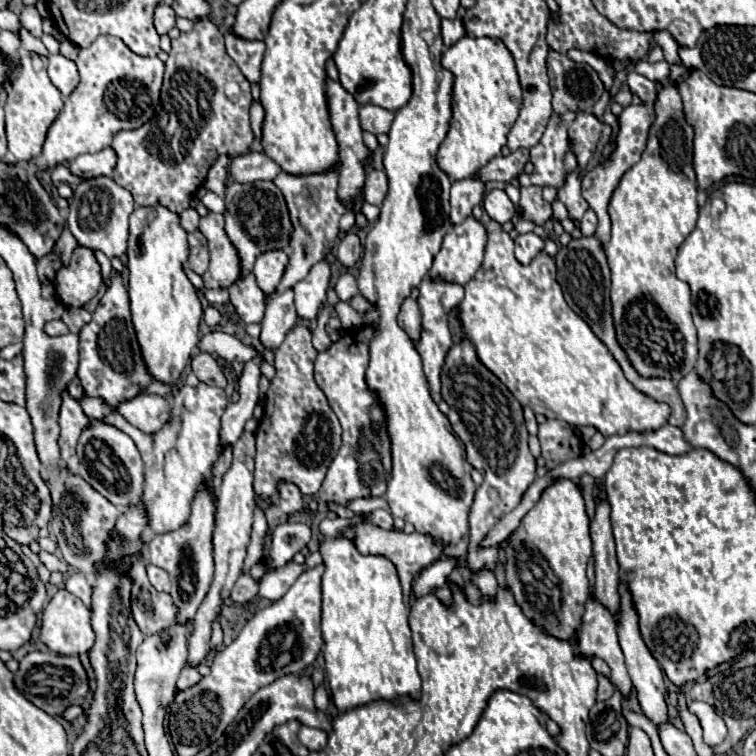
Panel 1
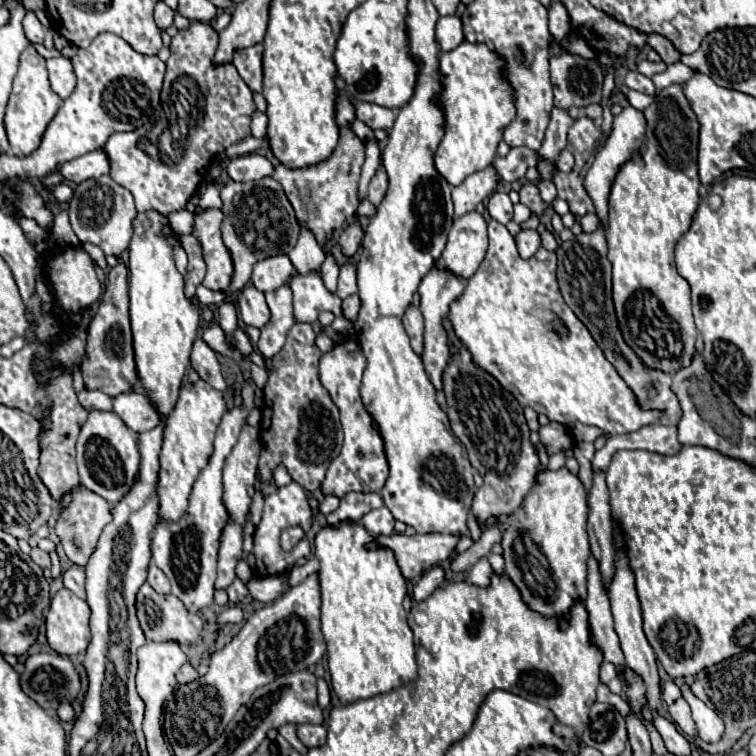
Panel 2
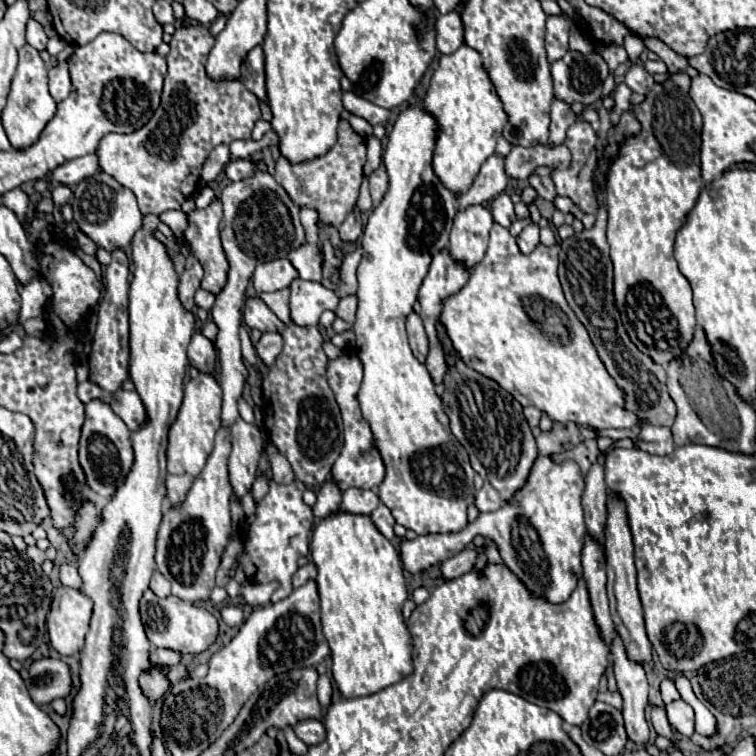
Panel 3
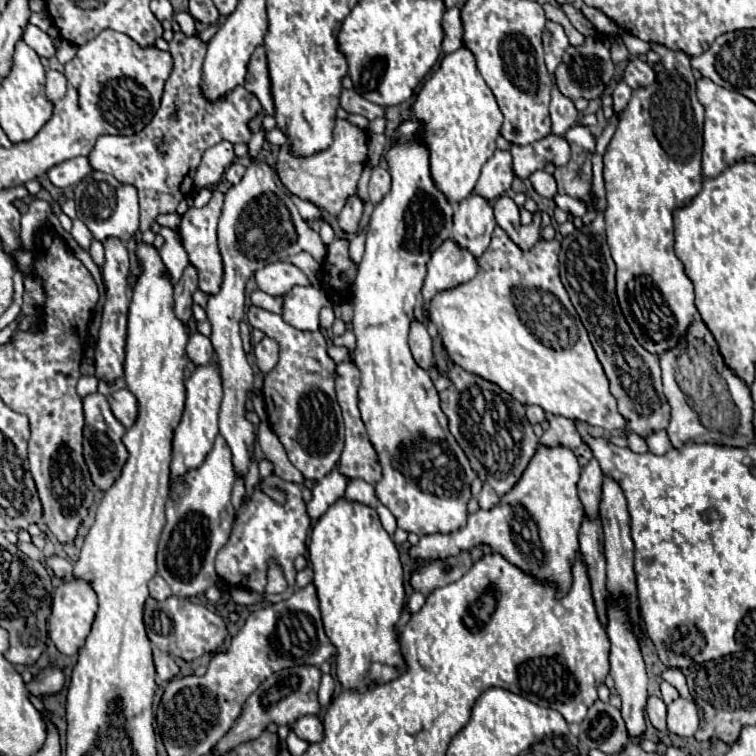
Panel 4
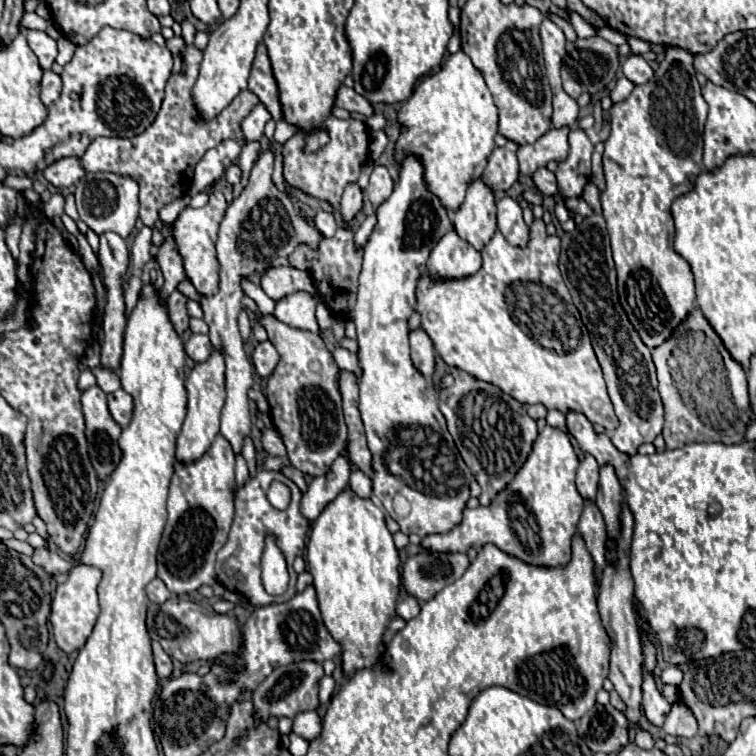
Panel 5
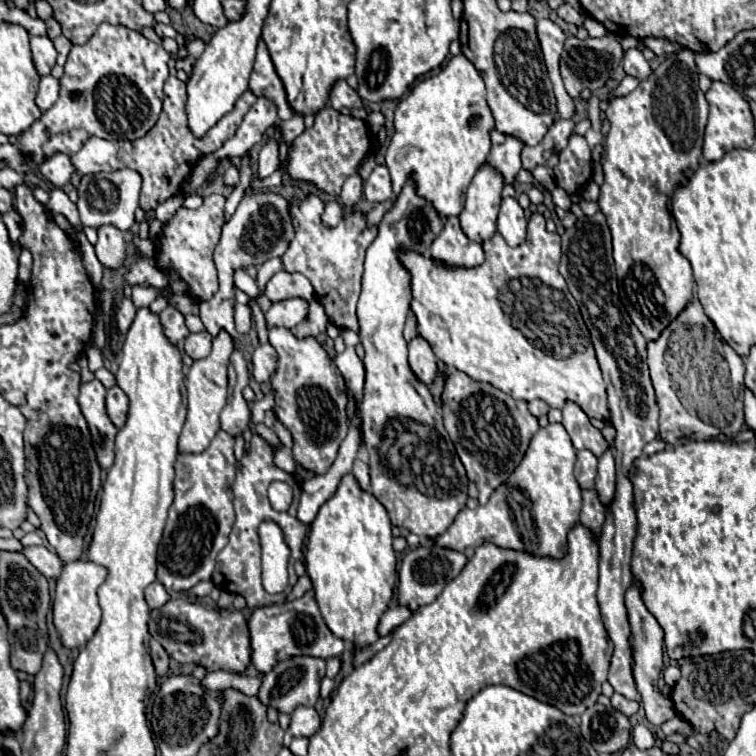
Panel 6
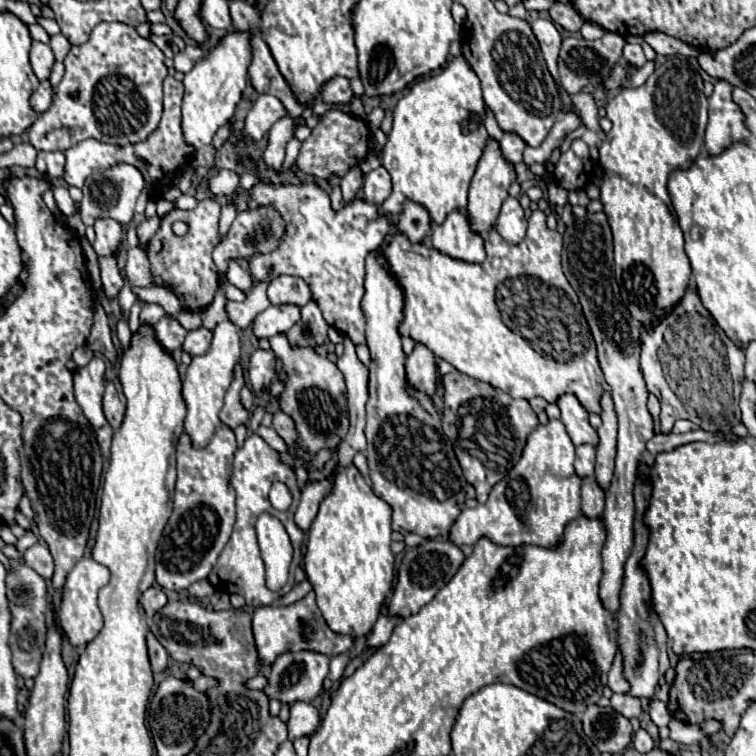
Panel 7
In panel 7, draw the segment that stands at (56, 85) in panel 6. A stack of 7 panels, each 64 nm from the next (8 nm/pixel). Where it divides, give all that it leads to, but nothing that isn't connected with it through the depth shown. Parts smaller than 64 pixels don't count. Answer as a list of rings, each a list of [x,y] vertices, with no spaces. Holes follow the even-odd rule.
[[[42,80],[42,82],[40,82],[40,86],[36,88],[36,92],[34,92],[34,94],[32,94],[32,98],[30,98],[32,108],[34,108],[38,114],[46,112],[46,110],[50,108],[50,104],[52,104],[52,94],[54,94],[52,84],[50,84],[48,80]]]

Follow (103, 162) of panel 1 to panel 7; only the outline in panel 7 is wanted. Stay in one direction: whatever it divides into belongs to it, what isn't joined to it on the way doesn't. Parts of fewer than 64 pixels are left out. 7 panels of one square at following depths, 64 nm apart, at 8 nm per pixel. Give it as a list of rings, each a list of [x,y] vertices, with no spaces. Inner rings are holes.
[[[38,152],[36,170],[48,178],[62,178],[64,162],[66,162],[66,158],[62,152]]]

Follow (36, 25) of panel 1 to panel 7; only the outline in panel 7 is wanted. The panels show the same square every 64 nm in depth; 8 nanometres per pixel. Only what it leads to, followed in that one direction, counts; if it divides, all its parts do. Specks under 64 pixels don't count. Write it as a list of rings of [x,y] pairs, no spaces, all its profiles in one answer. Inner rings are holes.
[[[32,40],[30,62],[32,62],[34,74],[38,76],[38,80],[46,80],[50,76],[52,64],[54,64],[54,52],[52,52],[50,44],[42,44],[38,40]]]

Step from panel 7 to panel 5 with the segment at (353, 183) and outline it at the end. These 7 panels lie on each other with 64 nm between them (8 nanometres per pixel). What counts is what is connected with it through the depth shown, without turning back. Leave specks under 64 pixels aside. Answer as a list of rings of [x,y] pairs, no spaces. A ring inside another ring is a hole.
[[[348,184],[340,202],[342,222],[350,222],[360,212],[360,208],[362,208],[362,190],[356,184]]]

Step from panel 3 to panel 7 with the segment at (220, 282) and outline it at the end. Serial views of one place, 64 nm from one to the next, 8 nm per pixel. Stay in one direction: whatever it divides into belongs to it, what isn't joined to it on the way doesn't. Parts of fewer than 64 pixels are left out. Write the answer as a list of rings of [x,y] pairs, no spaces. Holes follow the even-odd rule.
[[[206,198],[200,200],[194,210],[176,208],[168,216],[164,216],[160,230],[148,242],[148,260],[152,262],[152,274],[156,276],[156,282],[170,286],[174,294],[182,300],[182,304],[194,312],[206,308],[218,290],[218,272],[212,260],[212,250],[220,242],[218,222],[220,202],[216,198]],[[176,220],[182,220],[188,226],[188,232],[184,236],[176,236],[172,232],[172,224]]]

